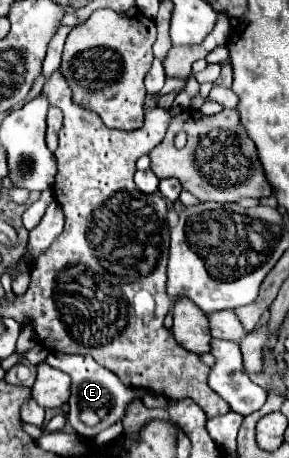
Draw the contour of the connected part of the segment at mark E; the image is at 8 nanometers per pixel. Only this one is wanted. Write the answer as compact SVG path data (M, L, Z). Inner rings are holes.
M50 353L44 361L46 365L60 369L64 373L68 373L72 377L72 397L70 397L70 411L68 411L68 421L72 425L72 429L84 437L84 439L92 439L96 437L100 431L108 429L110 425L122 421L124 413L126 413L126 405L136 399L136 391L126 387L114 373L106 371L106 367L98 365L92 357L86 355L66 355L66 353ZM84 413L92 413L96 419L92 423L84 421L82 415Z

